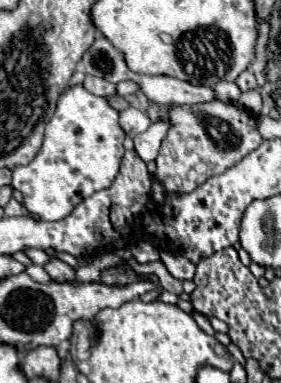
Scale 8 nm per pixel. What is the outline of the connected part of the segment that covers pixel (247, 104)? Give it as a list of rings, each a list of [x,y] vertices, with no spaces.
[[[251,90],[251,92],[241,94],[239,104],[241,104],[243,108],[247,108],[247,112],[251,112],[251,114],[255,114],[255,116],[261,112],[261,96],[259,96],[257,90]]]

